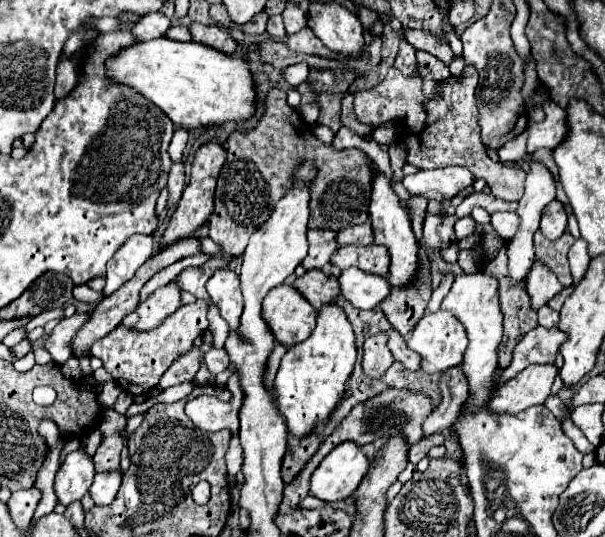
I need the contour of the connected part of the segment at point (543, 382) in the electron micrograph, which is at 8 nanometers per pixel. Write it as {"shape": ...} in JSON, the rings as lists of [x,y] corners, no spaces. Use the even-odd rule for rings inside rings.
{"shape":[[[533,364],[519,372],[513,380],[507,380],[491,398],[493,412],[521,412],[529,406],[543,404],[551,394],[553,380],[557,376],[555,364]]]}

